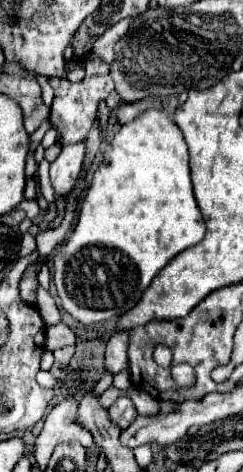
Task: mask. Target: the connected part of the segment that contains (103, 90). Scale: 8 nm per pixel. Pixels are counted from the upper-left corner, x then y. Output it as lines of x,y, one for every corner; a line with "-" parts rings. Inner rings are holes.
86,76
82,82
72,84
68,80
60,78
50,78
50,84
54,88
54,102
50,108
50,122
52,128
58,132
58,142
60,144
74,144
74,142
84,142
86,134
96,118
98,104
106,100
106,96
114,90
112,78
106,76

